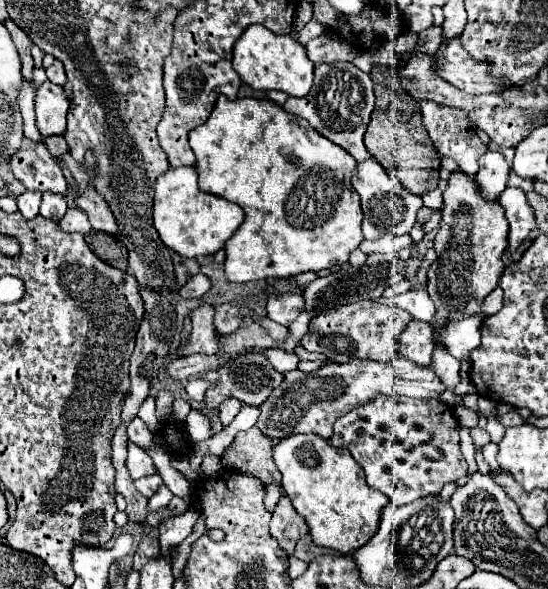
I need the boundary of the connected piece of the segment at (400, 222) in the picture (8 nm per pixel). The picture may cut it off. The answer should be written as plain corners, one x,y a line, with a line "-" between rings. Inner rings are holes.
374,157
356,163
356,173
352,175
352,187
358,191
360,205
364,211
364,221
362,221
364,239
378,239
386,233
404,235
416,223
416,213
422,207
422,199
406,191
398,181
394,181
394,177
390,177

